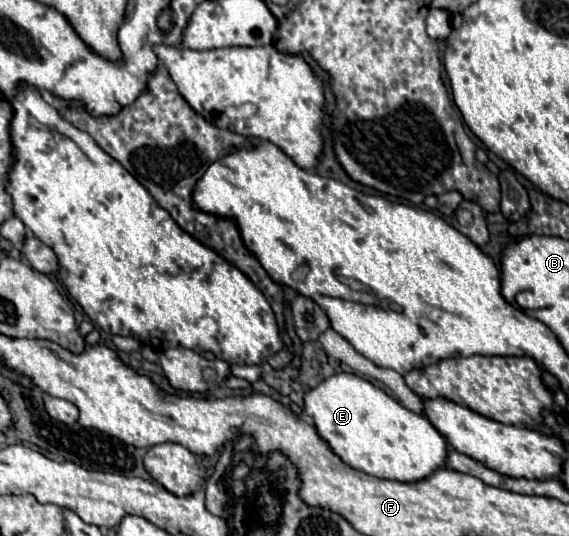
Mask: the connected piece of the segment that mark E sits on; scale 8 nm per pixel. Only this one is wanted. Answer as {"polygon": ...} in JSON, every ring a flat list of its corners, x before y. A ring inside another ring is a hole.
{"polygon":[[339,373,329,379,323,379,317,387,307,391,305,395,305,413,313,419,317,435,331,447,331,451,341,457,349,467,363,471,367,475,379,479,399,479,411,483,411,479,423,479,423,475,431,475,435,467,443,467,443,459,447,455,445,437,431,425,425,415,417,415,405,409,399,401,389,397,385,391,361,379,353,373]]}

